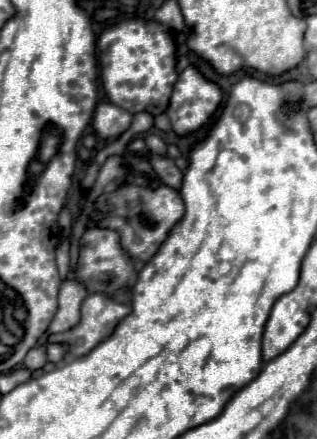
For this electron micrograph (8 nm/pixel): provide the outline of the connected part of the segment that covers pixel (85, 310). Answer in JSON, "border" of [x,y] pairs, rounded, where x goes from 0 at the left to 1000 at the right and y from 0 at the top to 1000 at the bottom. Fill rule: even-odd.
{"border":[[[312,667],[274,672],[256,695],[256,731],[218,754],[174,763],[174,777],[211,786],[224,809],[262,813],[319,777],[331,777],[356,759],[369,736],[407,713],[407,695],[338,681]]]}

